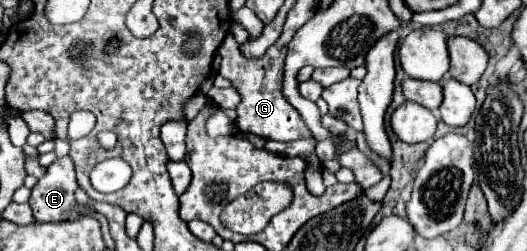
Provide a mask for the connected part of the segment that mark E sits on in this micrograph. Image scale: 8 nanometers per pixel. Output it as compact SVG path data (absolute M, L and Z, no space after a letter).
M69 156L57 158L47 174L37 182L31 192L29 204L37 222L61 222L81 218L75 190L79 188L73 162Z

